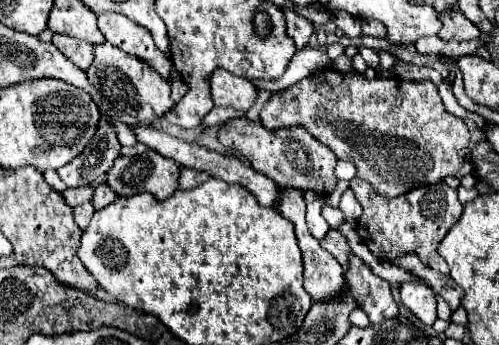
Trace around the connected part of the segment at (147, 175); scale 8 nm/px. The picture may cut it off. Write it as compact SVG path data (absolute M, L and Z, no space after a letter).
M146 150L138 156L116 158L112 170L108 170L108 174L106 174L106 184L112 188L112 192L118 198L134 196L140 192L150 192L154 198L166 200L178 188L178 174L180 174L180 168L176 166L176 162L172 162L168 158L160 158L160 154L156 154L154 150Z

